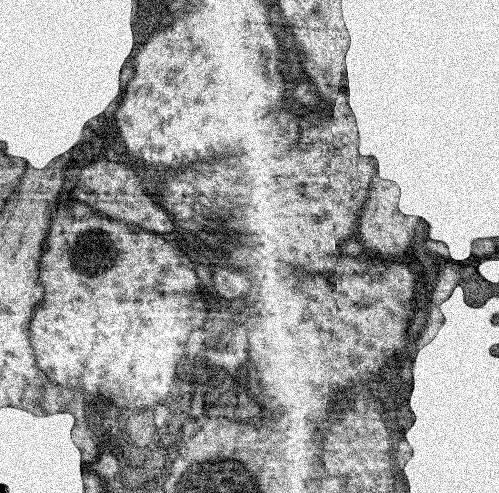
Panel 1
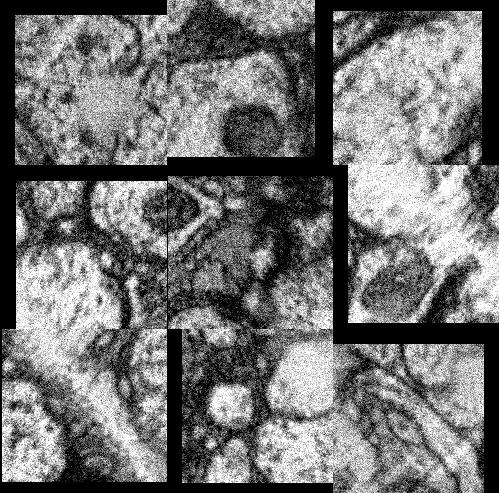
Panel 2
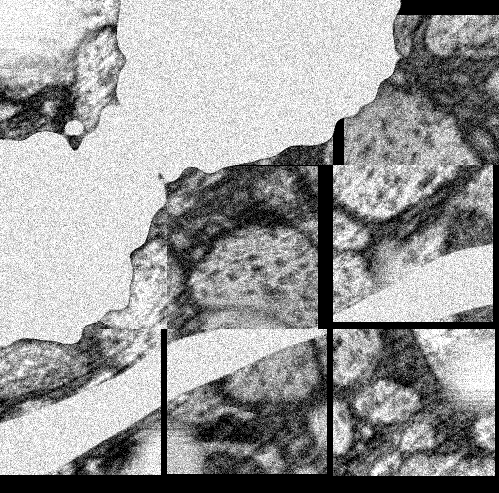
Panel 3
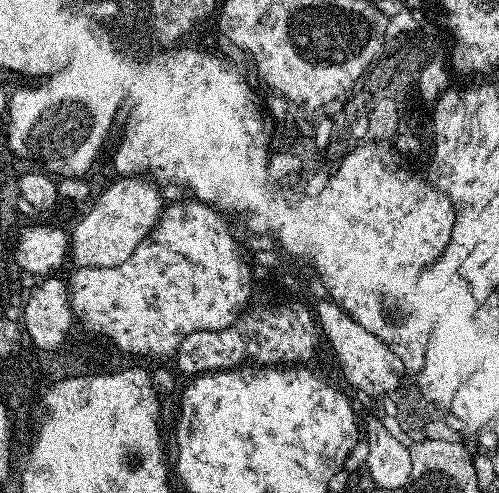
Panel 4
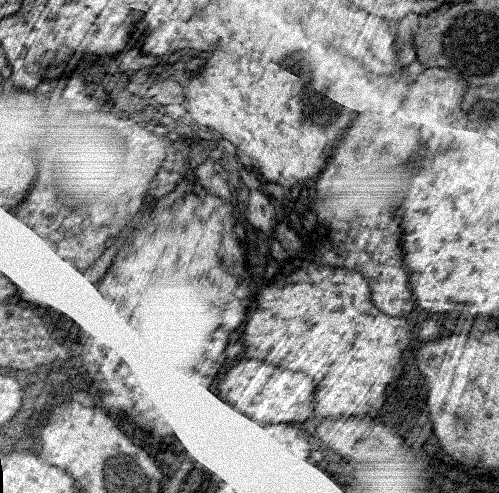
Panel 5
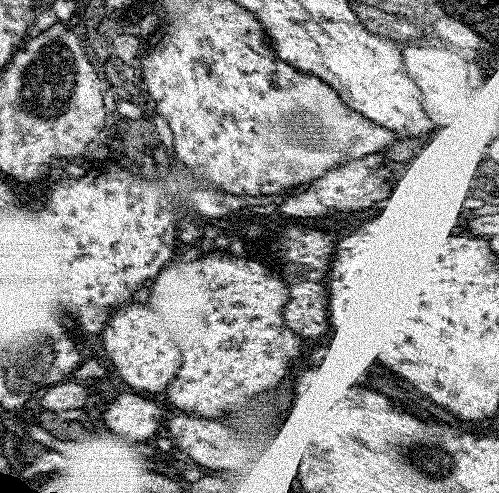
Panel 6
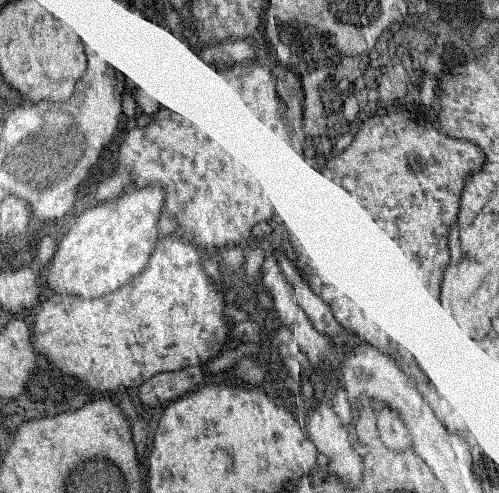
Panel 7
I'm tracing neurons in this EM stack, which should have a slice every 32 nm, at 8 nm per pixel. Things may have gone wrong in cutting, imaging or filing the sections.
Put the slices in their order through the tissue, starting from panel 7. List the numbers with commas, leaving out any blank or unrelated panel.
7, 2, 3, 6, 4, 1, 5

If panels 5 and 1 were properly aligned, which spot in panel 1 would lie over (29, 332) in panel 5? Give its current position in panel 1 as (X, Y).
(351, 437)

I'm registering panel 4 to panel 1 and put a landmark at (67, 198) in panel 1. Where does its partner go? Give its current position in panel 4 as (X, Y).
(411, 363)

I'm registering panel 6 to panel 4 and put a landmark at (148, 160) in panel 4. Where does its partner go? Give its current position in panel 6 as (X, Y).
(105, 306)

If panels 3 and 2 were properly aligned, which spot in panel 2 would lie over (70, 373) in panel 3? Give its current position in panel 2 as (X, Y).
(38, 196)

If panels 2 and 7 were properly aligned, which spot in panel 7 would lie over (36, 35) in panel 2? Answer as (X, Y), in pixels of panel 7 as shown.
(360, 167)

